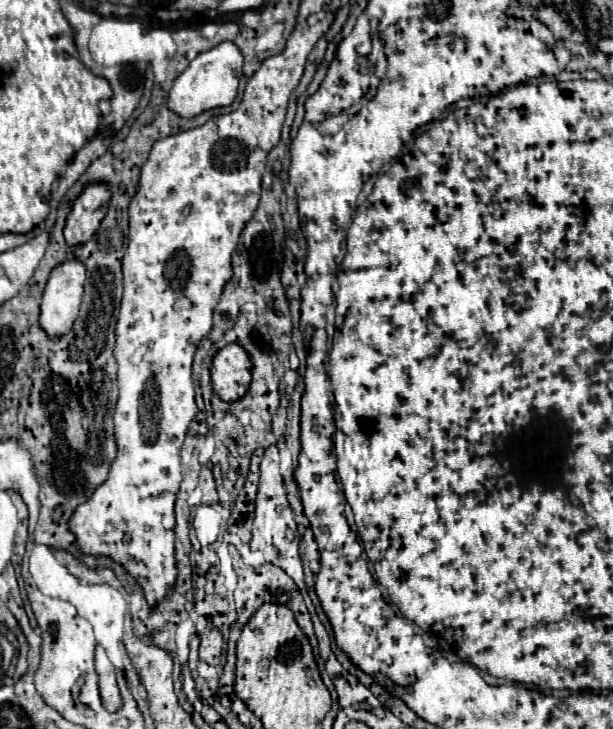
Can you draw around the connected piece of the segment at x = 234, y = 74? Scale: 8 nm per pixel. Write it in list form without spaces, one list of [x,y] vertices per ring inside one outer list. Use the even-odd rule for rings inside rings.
[[[220,42],[212,50],[198,54],[190,62],[190,66],[174,80],[174,86],[168,96],[168,108],[172,112],[178,112],[178,116],[190,118],[218,106],[230,106],[238,92],[242,66],[244,66],[244,58],[234,42]]]

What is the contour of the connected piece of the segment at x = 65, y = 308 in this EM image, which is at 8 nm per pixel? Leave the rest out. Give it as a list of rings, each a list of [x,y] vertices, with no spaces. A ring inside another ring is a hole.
[[[78,258],[66,260],[52,270],[40,306],[40,326],[52,338],[70,332],[80,310],[84,282],[86,266]]]

